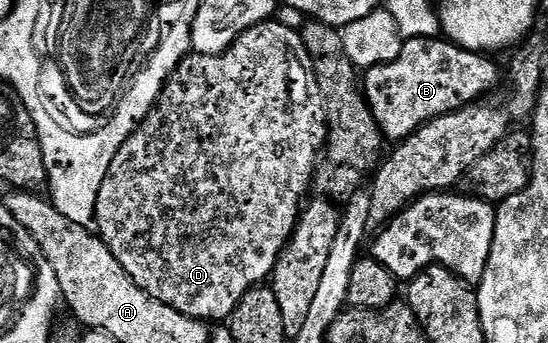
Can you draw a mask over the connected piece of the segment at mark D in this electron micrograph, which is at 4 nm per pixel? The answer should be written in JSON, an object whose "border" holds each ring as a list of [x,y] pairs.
{"border":[[[273,19],[262,21],[241,33],[220,55],[191,52],[176,66],[162,88],[154,109],[142,120],[138,130],[118,148],[116,159],[112,159],[112,167],[108,167],[108,175],[104,175],[104,183],[100,183],[94,216],[96,232],[108,251],[116,255],[120,267],[124,267],[130,278],[152,299],[197,321],[225,322],[232,311],[236,311],[236,303],[240,303],[250,289],[263,284],[273,274],[284,247],[294,233],[298,214],[302,212],[308,197],[306,192],[311,192],[314,171],[318,168],[320,154],[325,147],[326,108],[316,83],[314,63],[304,47],[301,32],[288,30]]]}

